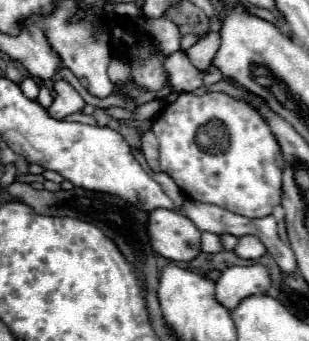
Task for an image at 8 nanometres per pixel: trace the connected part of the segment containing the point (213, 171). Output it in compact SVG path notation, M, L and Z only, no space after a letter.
M181 93L177 101L169 103L165 111L155 119L153 131L159 139L159 163L161 171L171 175L179 189L205 203L219 205L243 217L265 217L281 203L281 167L285 165L283 153L269 123L245 101L235 101L225 93Z

